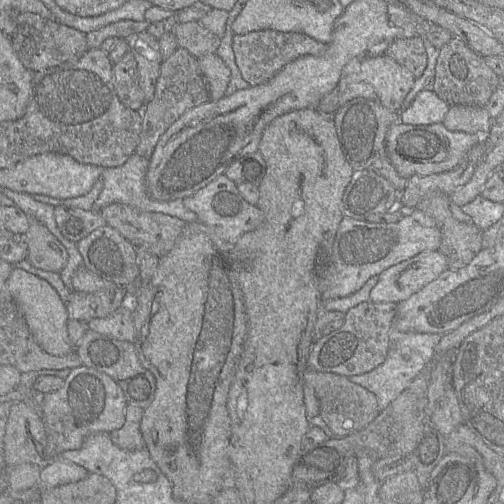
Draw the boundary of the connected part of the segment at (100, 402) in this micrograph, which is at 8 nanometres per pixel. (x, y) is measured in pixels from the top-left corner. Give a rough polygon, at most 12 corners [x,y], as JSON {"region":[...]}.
{"region":[[85,365],[41,397],[48,456],[125,422],[122,389]]}

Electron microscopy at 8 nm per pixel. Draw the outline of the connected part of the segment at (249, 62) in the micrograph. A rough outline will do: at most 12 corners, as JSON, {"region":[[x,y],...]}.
{"region":[[265,29],[234,34],[232,47],[250,86],[270,80],[328,44],[303,33]]}

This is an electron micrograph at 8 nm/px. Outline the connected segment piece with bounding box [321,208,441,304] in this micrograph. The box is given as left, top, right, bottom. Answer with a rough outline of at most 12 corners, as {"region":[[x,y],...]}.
{"region":[[418,208],[394,223],[343,217],[321,304],[421,252],[441,233]]}

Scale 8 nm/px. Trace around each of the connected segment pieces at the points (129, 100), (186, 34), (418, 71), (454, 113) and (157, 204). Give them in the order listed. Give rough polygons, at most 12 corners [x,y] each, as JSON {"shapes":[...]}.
{"shapes":[[[129,50],[113,64],[116,94],[142,111],[145,100],[136,60]],[[199,21],[177,23],[178,46],[197,59],[217,53],[220,38]],[[421,36],[396,39],[385,54],[415,79],[427,66]],[[450,105],[450,131],[484,136],[492,117],[485,107]],[[134,152],[104,168],[92,211],[118,202],[186,223],[198,221],[182,199],[161,201],[146,187],[147,159]]]}

